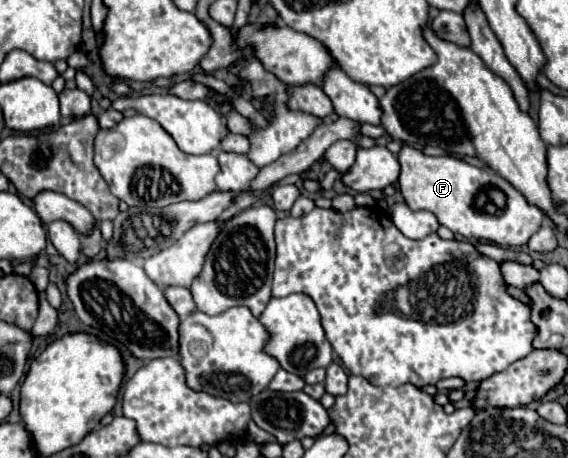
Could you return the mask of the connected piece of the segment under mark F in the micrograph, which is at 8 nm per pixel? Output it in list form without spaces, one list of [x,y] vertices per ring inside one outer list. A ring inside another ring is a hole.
[[[408,145],[400,151],[400,165],[402,173],[398,179],[398,187],[408,207],[412,207],[414,211],[432,211],[444,227],[470,241],[488,241],[502,247],[518,247],[526,245],[528,239],[542,225],[544,213],[538,207],[528,205],[524,195],[520,195],[520,191],[516,191],[506,179],[498,177],[494,171],[488,171],[484,167],[472,167],[448,155],[428,157]],[[492,199],[496,201],[494,207],[486,207]]]

